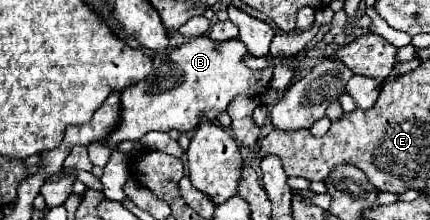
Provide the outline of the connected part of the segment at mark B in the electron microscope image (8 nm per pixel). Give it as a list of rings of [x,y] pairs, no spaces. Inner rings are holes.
[[[199,37],[185,41],[181,47],[173,51],[165,51],[163,59],[153,59],[153,71],[149,73],[147,81],[139,81],[121,91],[121,113],[119,123],[111,131],[105,143],[113,153],[103,169],[100,181],[103,185],[105,198],[123,201],[123,185],[129,179],[129,167],[125,153],[119,153],[117,145],[123,141],[139,141],[149,131],[171,131],[177,129],[181,133],[189,133],[197,127],[197,123],[205,117],[215,121],[215,117],[227,109],[233,97],[257,97],[269,89],[269,81],[273,75],[273,67],[265,71],[253,71],[245,67],[243,57],[247,49],[239,39],[231,39],[225,43],[215,43],[209,37]],[[113,169],[113,171],[109,171]],[[115,185],[115,187],[113,187]]]

